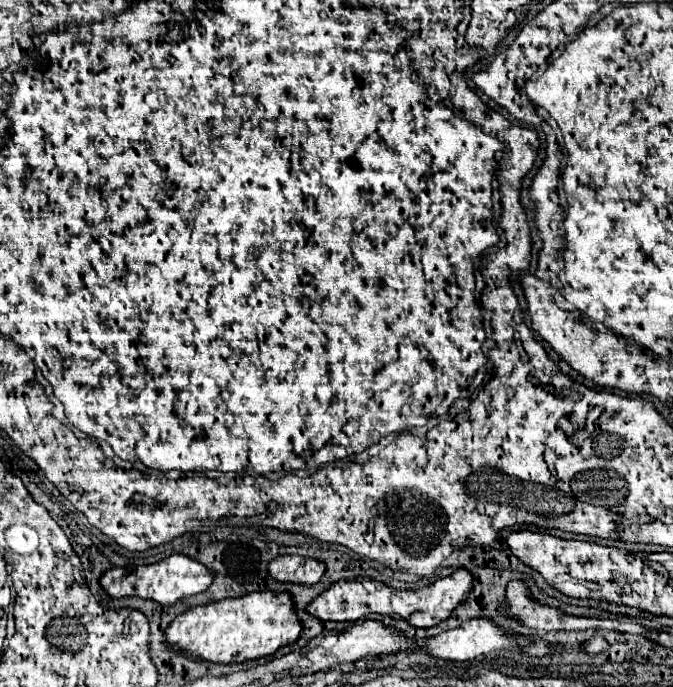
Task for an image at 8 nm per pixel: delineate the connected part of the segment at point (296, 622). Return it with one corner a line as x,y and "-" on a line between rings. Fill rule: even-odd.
257,591
189,609
171,623
171,627
165,631
165,639
173,645
173,649
189,657
201,657
213,663
241,663
271,655
279,647
295,643
301,637
301,631
303,623
297,617
291,593

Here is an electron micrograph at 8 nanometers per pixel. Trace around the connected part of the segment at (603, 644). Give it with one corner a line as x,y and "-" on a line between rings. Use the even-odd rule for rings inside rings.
595,637
595,639
591,639
591,641
585,641
583,643
583,651
587,653
587,655
601,655
601,653
605,653
609,649
609,643
603,639
603,637

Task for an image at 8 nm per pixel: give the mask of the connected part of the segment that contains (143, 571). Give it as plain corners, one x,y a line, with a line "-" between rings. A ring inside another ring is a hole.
175,553
175,555
171,555
171,557
167,557
159,563
137,567
133,571
125,571
125,569
119,569
119,567
109,569
109,571
103,573
99,583
113,599
137,595
141,599
153,599
161,605
173,605
177,599
185,599
185,597
203,593
211,585
213,577
215,577
215,573
211,569
207,569
205,565
201,565
199,561
195,561
187,555

